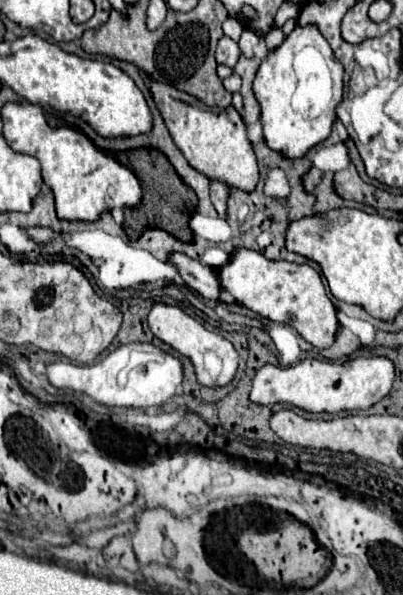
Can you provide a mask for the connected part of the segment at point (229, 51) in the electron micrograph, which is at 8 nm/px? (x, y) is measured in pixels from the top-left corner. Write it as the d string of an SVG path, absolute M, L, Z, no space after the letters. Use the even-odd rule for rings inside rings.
M221 37L215 51L216 62L223 63L227 67L235 67L239 57L241 57L239 45L233 39L229 39L229 37Z

